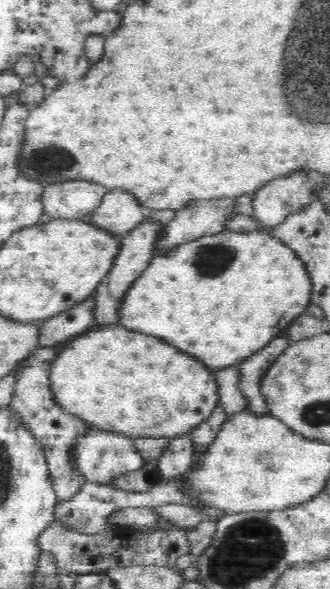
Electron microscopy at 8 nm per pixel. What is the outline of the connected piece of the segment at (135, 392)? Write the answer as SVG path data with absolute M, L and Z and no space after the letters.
M121 325L111 329L90 329L71 339L57 355L50 376L54 397L67 412L79 415L93 430L115 431L131 439L143 437L172 440L189 435L207 422L217 405L220 405L215 372L205 367L203 361L165 343L163 339L127 331Z

